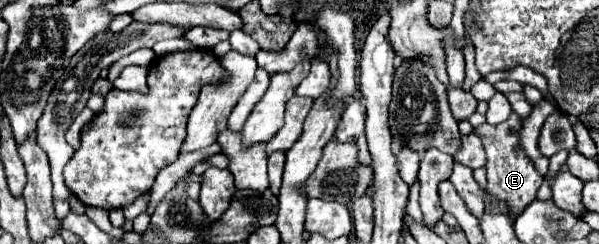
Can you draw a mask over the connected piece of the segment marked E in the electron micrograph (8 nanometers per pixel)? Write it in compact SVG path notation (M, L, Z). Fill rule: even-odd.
M512 112L506 121L498 125L483 123L483 125L473 129L473 133L477 133L481 137L485 153L487 153L487 165L485 165L485 169L487 169L487 185L485 185L485 193L489 193L493 201L507 205L507 211L509 211L507 215L511 217L511 221L515 221L515 217L519 213L523 213L523 209L531 201L535 201L535 193L543 183L543 177L537 173L537 169L531 165L531 161L527 159L527 155L519 147L518 132L521 126L521 118Z

